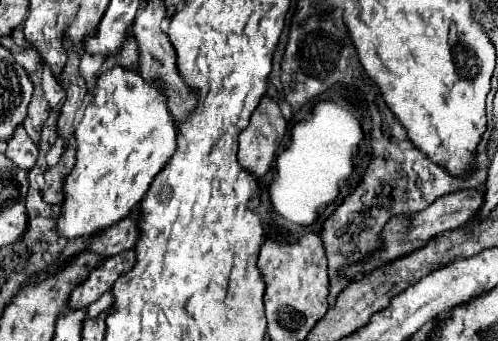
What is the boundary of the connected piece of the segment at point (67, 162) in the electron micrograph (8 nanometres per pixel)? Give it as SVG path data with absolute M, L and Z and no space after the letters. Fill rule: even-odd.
M67 149L61 155L59 163L45 171L45 187L41 193L47 203L57 203L57 205L63 203L63 179L67 179L73 165L75 165L73 153L71 153L71 149Z

